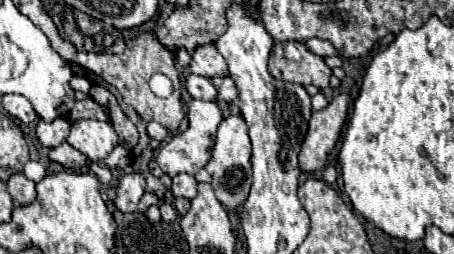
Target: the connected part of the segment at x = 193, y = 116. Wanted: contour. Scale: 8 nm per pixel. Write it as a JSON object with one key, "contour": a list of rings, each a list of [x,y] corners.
{"contour":[[[194,99],[190,105],[188,105],[188,129],[184,133],[178,133],[174,135],[158,153],[156,161],[160,165],[160,159],[162,159],[162,171],[170,177],[178,175],[178,173],[190,173],[194,175],[196,171],[200,171],[210,155],[212,155],[212,147],[214,147],[214,141],[216,141],[216,129],[218,125],[222,123],[222,113],[218,109],[218,105],[214,101],[198,101]]]}

